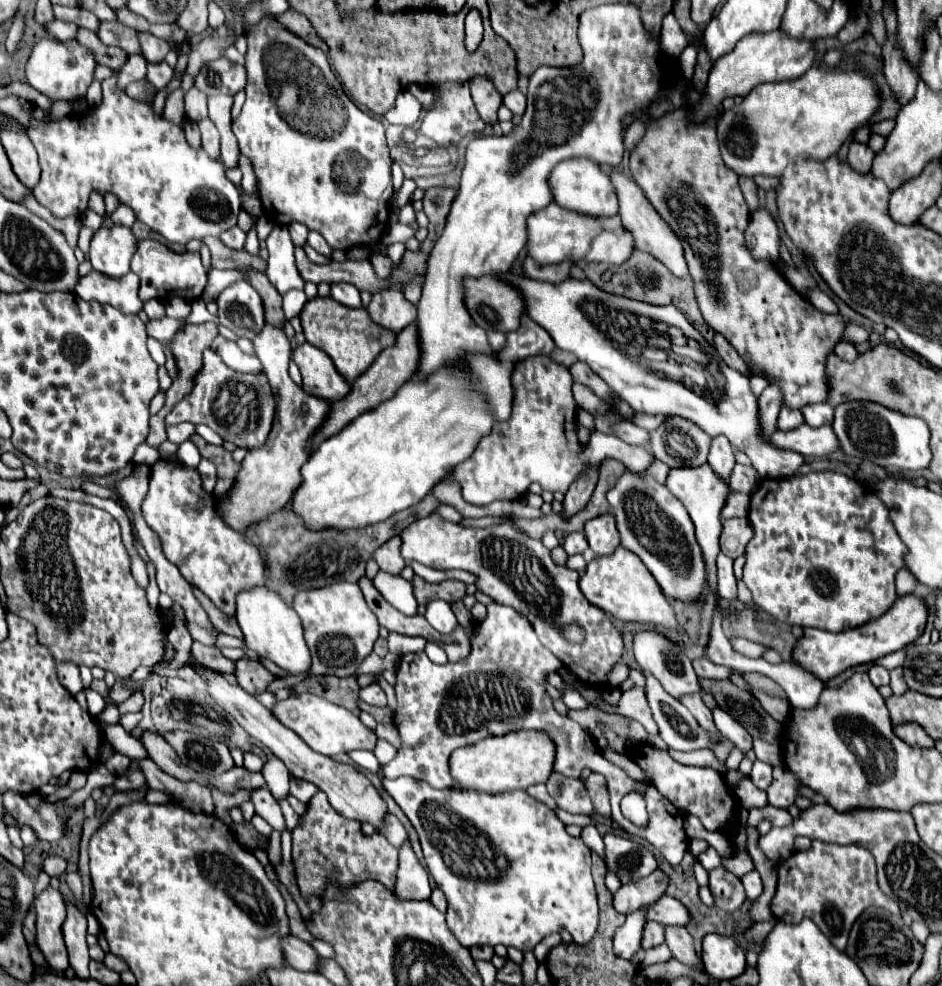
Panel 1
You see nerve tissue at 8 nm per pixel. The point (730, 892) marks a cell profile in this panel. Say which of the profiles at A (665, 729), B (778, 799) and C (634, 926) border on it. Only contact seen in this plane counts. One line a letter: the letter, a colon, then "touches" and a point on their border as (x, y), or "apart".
A: apart
B: apart
C: apart

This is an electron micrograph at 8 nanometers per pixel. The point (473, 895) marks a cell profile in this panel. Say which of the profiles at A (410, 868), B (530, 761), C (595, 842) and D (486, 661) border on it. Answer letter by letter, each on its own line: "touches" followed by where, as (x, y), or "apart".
A: touches (428, 873)
B: touches (488, 792)
C: touches (585, 843)
D: touches (419, 780)

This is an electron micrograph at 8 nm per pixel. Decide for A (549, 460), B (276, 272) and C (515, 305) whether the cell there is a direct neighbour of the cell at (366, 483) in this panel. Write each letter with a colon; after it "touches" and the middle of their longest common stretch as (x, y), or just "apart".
A: touches (499, 419)
B: apart
C: touches (519, 325)

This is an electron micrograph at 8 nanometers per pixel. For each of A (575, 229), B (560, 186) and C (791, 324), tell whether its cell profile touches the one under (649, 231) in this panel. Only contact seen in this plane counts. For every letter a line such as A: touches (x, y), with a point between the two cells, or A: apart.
A: touches (627, 229)
B: touches (615, 194)
C: touches (665, 222)

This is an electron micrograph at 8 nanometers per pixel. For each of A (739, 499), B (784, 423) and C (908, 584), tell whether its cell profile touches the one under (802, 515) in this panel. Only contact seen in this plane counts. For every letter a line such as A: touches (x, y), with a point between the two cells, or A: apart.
A: touches (748, 505)
B: apart
C: touches (894, 580)

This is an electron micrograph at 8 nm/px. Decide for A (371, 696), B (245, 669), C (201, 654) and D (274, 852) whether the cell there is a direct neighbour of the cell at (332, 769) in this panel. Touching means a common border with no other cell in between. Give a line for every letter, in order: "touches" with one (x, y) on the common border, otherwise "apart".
A: apart
B: touches (245, 691)
C: touches (201, 663)
D: apart

